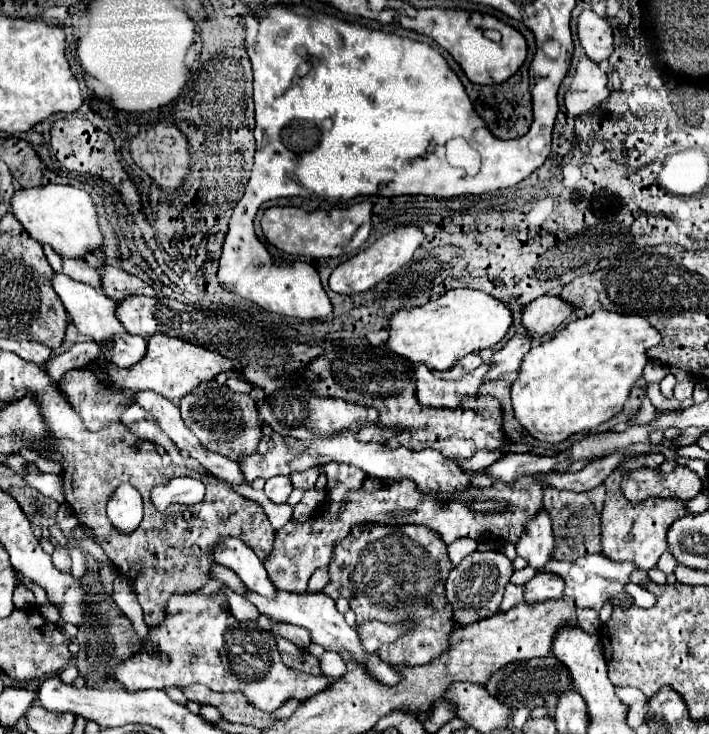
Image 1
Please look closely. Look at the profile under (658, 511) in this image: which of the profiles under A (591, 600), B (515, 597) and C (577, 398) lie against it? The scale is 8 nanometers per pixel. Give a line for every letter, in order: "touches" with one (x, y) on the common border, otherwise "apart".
A: touches (618, 560)
B: apart
C: apart

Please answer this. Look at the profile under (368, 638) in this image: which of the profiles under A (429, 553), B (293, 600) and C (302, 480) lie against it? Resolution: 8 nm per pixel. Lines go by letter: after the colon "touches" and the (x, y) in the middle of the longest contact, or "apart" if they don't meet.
A: touches (382, 622)
B: touches (361, 642)
C: apart

